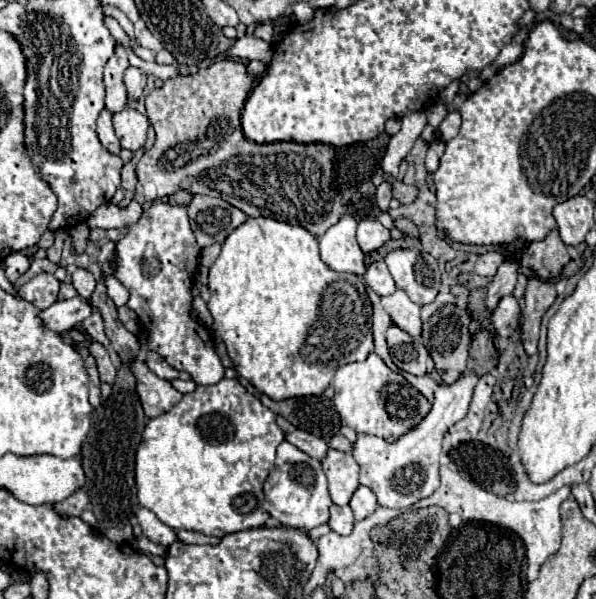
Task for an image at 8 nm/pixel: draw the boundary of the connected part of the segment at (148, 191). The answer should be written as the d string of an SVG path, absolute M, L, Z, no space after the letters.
M219 60L193 76L175 76L165 80L161 88L155 88L145 98L145 108L157 138L153 148L147 150L137 162L135 200L139 204L153 202L157 198L171 196L177 190L187 190L191 194L219 196L225 202L243 210L251 218L269 216L273 220L281 220L287 224L299 224L313 236L321 236L345 212L341 196L331 186L335 152L327 144L299 144L299 142L257 144L245 138L241 130L241 108L253 88L253 82L255 78L247 76L243 62Z

